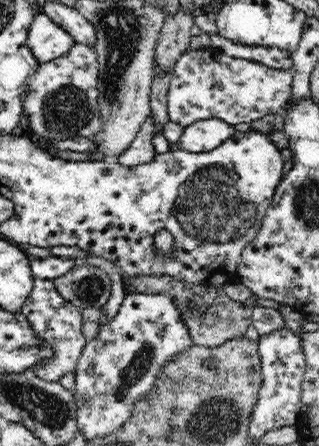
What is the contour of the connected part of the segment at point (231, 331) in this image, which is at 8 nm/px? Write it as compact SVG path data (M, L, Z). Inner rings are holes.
M127 276L125 283L130 283L136 293L166 293L175 297L175 304L182 312L184 324L192 337L194 345L201 347L217 347L227 340L244 337L247 328L252 326L252 307L232 300L220 288L186 284L182 280L174 280L170 276Z

